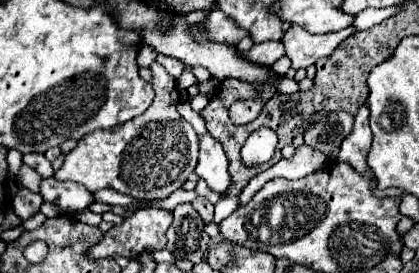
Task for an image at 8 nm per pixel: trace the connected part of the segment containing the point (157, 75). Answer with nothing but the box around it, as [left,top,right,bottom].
[53,63,199,201]

